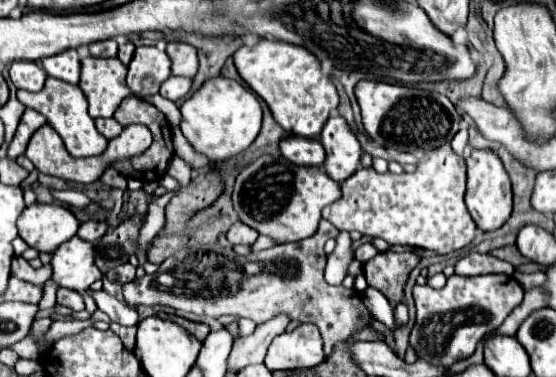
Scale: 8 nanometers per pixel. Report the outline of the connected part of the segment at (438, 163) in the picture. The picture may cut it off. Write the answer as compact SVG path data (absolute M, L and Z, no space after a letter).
M444 144L436 150L426 152L424 158L418 160L416 170L412 174L406 174L406 172L404 174L392 174L392 172L380 174L374 168L358 168L340 186L342 186L342 198L322 210L322 218L330 220L340 230L346 230L346 232L358 230L364 236L382 238L388 244L424 248L424 250L432 250L436 254L450 254L454 250L460 250L460 248L468 246L476 236L476 224L464 204L466 156L456 154L450 144Z

